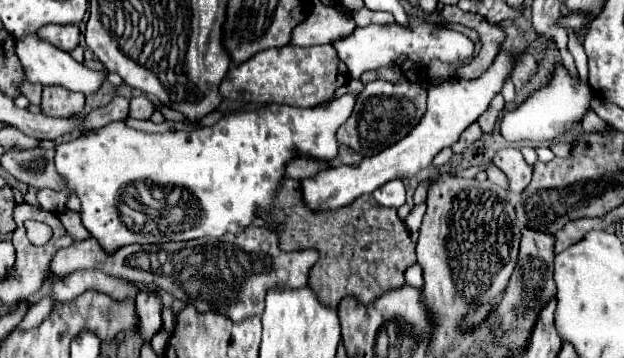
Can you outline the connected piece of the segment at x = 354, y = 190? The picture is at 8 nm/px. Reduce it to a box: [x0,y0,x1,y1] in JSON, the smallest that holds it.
[302,40,536,210]

